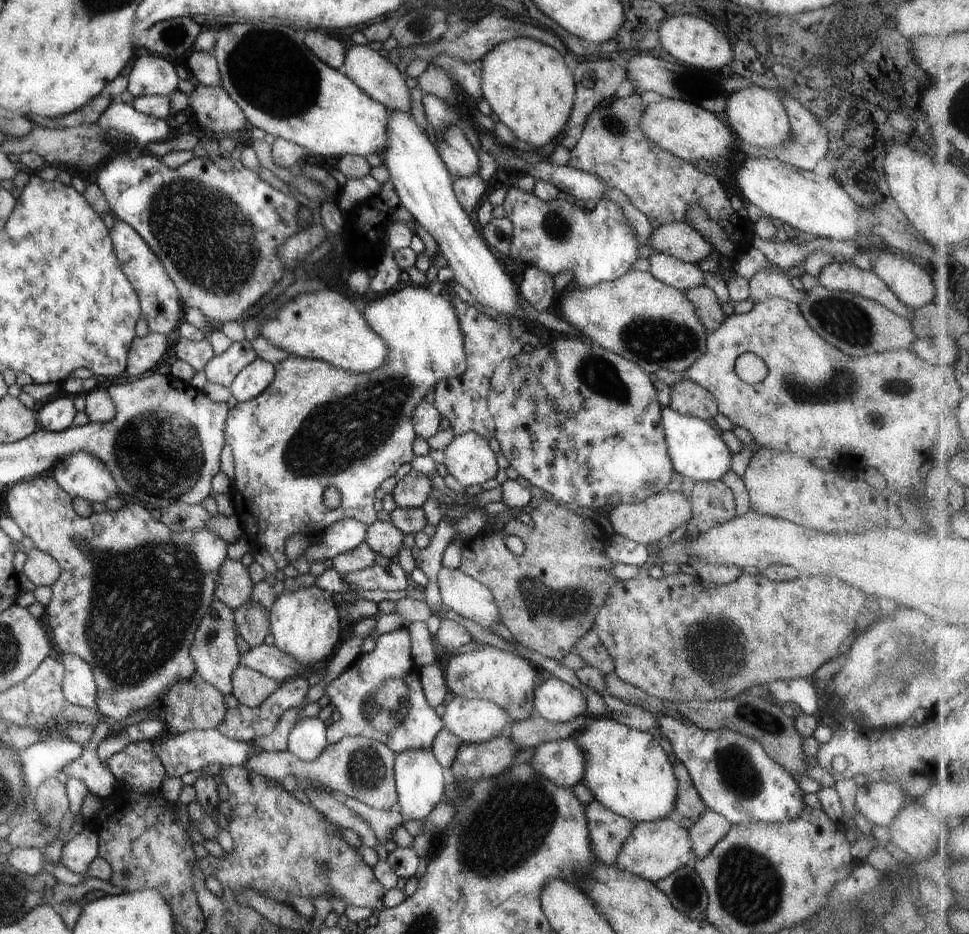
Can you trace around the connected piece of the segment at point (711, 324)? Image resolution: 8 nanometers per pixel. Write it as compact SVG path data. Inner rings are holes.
M704 285L691 286L683 290L683 294L686 294L687 300L693 304L695 316L699 318L707 335L724 321L726 315L721 311L718 298L709 288Z

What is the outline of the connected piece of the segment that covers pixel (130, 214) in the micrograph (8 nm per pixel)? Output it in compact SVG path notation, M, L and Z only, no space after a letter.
M119 152L119 154L113 154L103 166L95 178L95 184L99 187L99 190L103 193L105 200L110 208L110 213L119 219L120 221L126 222L131 225L131 228L147 242L147 246L151 248L151 252L159 258L167 276L171 279L171 282L175 284L177 288L177 294L183 308L197 308L205 318L210 321L215 320L215 322L227 322L229 320L238 321L242 315L245 314L246 310L263 296L269 289L283 276L283 264L279 262L277 258L277 248L293 234L297 234L297 230L300 227L295 222L295 214L297 214L297 208L299 203L271 188L267 182L263 182L257 172L253 170L247 170L247 168L239 168L239 170L219 170L215 164L213 164L212 159L205 158L192 158L189 162L171 169L168 168L162 161L160 157L156 157L154 154L139 154L135 158L129 158L125 152Z

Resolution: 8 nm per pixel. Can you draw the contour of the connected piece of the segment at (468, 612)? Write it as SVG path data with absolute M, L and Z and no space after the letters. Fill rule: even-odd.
M439 568L436 583L444 608L476 622L483 630L491 631L491 626L500 622L497 606L489 589L458 568Z

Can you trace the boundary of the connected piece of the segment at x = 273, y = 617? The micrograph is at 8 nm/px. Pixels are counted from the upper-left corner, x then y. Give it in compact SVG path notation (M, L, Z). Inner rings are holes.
M315 584L294 591L280 590L268 610L268 620L273 645L289 654L301 668L327 660L339 643L340 618L333 597Z

